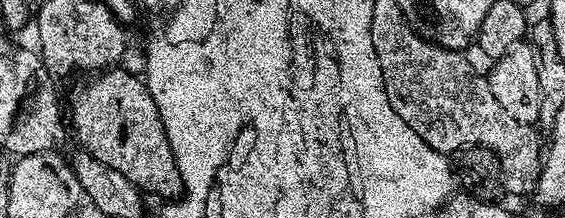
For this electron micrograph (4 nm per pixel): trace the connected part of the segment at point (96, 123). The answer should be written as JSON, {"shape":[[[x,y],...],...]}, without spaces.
{"shape":[[[107,69],[95,74],[91,83],[86,83],[74,95],[74,135],[78,138],[77,146],[90,154],[93,159],[124,173],[128,181],[135,183],[143,192],[151,191],[159,195],[162,201],[170,201],[183,194],[182,178],[174,160],[156,101],[150,96],[145,82],[130,71]]]}

